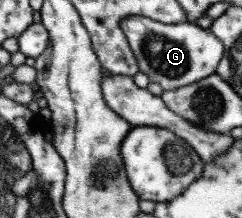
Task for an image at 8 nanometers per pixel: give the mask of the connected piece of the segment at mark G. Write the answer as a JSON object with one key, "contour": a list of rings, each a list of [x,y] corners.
{"contour":[[[129,16],[124,18],[120,27],[137,58],[139,70],[147,74],[150,82],[162,86],[164,91],[181,88],[216,74],[219,61],[225,53],[225,46],[210,29],[201,28],[191,21],[163,24],[145,16]]]}

